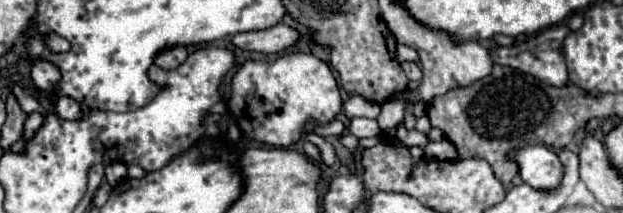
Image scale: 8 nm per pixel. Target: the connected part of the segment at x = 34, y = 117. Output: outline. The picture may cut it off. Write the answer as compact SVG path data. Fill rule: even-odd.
M31 112L29 118L27 118L27 124L25 124L25 138L31 138L33 130L39 128L41 122L43 122L43 116L39 112Z

